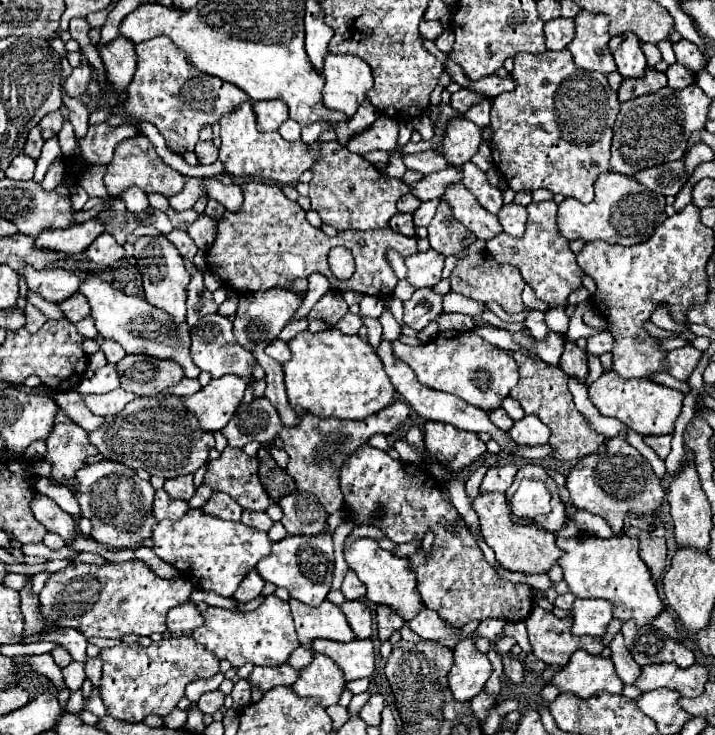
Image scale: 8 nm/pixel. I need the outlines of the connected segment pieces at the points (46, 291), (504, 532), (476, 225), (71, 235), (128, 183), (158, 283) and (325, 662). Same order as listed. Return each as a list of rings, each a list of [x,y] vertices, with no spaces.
[[[27,267],[25,277],[27,277],[29,289],[37,291],[49,303],[65,301],[67,297],[75,295],[81,285],[81,279],[77,275],[71,275],[65,269],[35,271],[33,267]]]
[[[477,493],[473,499],[473,509],[479,515],[481,531],[487,541],[487,545],[495,551],[497,561],[501,567],[509,571],[519,571],[525,575],[531,573],[547,573],[553,563],[559,561],[561,549],[555,545],[555,535],[549,531],[543,531],[541,527],[535,527],[535,523],[515,523],[511,519],[511,509],[507,507],[507,499],[503,493]]]
[[[463,183],[451,185],[445,195],[445,201],[451,203],[453,215],[457,221],[463,221],[463,225],[469,227],[469,231],[475,233],[477,239],[489,241],[495,235],[499,235],[503,231],[497,215],[487,213],[479,201],[475,199],[475,195],[471,195],[471,191],[467,191],[467,187],[463,187]]]
[[[91,219],[87,223],[71,225],[67,229],[53,229],[53,231],[41,231],[37,235],[39,247],[47,247],[53,251],[63,251],[67,255],[83,253],[101,233],[105,231],[103,223],[97,219]]]
[[[137,135],[135,139],[121,141],[115,147],[113,161],[105,171],[105,187],[107,187],[111,197],[115,197],[117,193],[121,193],[123,189],[133,187],[133,185],[137,185],[145,193],[153,193],[155,191],[155,193],[161,193],[165,197],[171,197],[171,195],[175,195],[175,193],[179,193],[183,189],[185,177],[163,163],[163,159],[155,153],[153,143],[145,135]]]
[[[155,235],[155,237],[139,237],[133,243],[133,249],[135,249],[133,255],[137,259],[139,271],[143,275],[145,299],[151,305],[171,313],[175,317],[175,323],[185,321],[185,299],[187,299],[185,289],[191,281],[191,273],[187,271],[187,267],[183,263],[183,257],[175,249],[175,245],[171,241],[167,241],[165,235]]]
[[[315,655],[311,667],[301,669],[293,689],[299,691],[301,697],[313,697],[321,707],[335,705],[345,691],[343,671],[329,657]]]

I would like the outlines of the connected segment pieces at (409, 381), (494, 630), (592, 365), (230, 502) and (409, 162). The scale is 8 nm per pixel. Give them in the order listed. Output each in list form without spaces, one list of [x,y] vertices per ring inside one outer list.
[[[381,339],[381,343],[379,343],[379,347],[377,347],[377,355],[379,355],[379,359],[383,361],[383,367],[385,367],[385,373],[389,375],[389,379],[391,379],[391,383],[393,383],[393,387],[397,389],[397,393],[417,411],[417,415],[419,417],[423,417],[423,419],[431,419],[431,421],[441,421],[441,423],[449,423],[449,425],[453,425],[453,427],[457,427],[457,429],[465,429],[465,431],[473,431],[473,433],[481,433],[481,431],[487,431],[487,433],[491,433],[491,437],[497,441],[497,443],[501,443],[501,449],[505,451],[505,453],[511,453],[513,451],[513,447],[515,447],[515,441],[511,441],[511,437],[509,437],[509,433],[505,433],[505,431],[499,431],[489,419],[487,419],[487,413],[483,411],[483,409],[479,409],[479,407],[471,407],[469,403],[465,403],[463,399],[459,399],[457,395],[449,395],[449,393],[439,393],[439,391],[435,391],[435,389],[429,389],[429,387],[425,387],[425,385],[421,385],[419,381],[417,381],[417,377],[415,377],[415,373],[399,359],[399,357],[395,357],[395,353],[393,353],[393,345],[391,345],[391,341],[385,341],[385,339]]]
[[[489,619],[489,621],[481,621],[479,623],[479,627],[469,635],[471,639],[475,639],[475,637],[487,637],[489,641],[493,641],[501,631],[503,631],[503,627],[505,627],[505,619]]]
[[[588,356],[588,366],[589,366],[589,374],[585,381],[585,384],[587,386],[591,385],[604,373],[604,369],[599,357]]]
[[[213,493],[201,509],[207,515],[219,517],[219,519],[231,519],[231,521],[239,521],[243,513],[243,507],[227,493]]]
[[[423,151],[423,153],[413,153],[413,155],[403,155],[403,161],[405,161],[407,169],[415,169],[423,175],[449,167],[449,161],[439,151]]]

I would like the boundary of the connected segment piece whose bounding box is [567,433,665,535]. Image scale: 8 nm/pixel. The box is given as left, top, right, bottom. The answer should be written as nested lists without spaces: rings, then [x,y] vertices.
[[[625,433],[611,437],[601,453],[591,453],[577,461],[577,465],[567,475],[567,489],[571,493],[571,501],[581,509],[603,517],[611,531],[619,535],[623,531],[623,519],[629,511],[635,513],[651,513],[659,509],[665,491],[659,485],[657,475],[653,473],[649,461],[627,443]]]

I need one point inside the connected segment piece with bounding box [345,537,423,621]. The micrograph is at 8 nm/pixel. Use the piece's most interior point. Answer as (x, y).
(389, 582)

